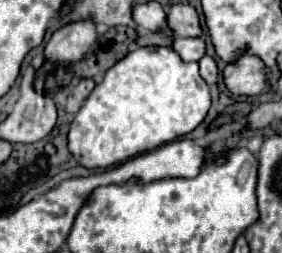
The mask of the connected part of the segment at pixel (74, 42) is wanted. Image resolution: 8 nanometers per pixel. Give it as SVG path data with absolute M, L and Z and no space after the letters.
M91 20L75 22L59 28L45 46L45 60L73 64L83 60L89 46L95 42L95 24Z

